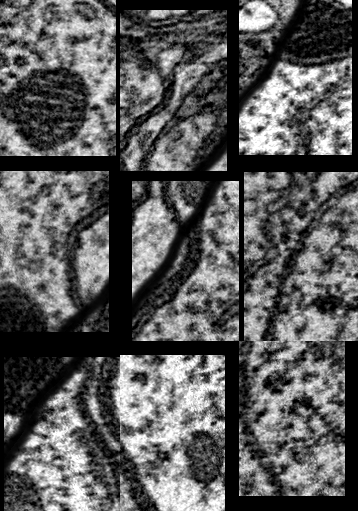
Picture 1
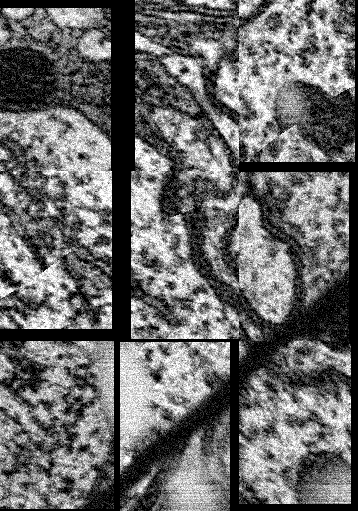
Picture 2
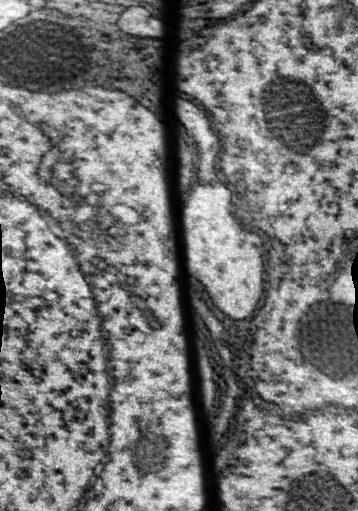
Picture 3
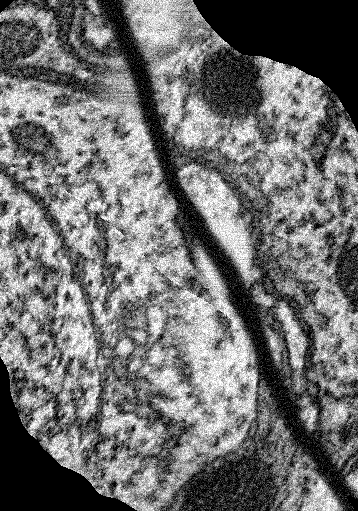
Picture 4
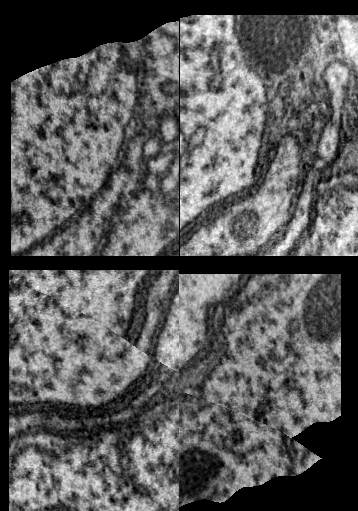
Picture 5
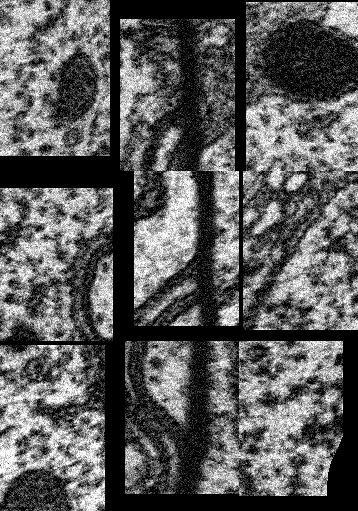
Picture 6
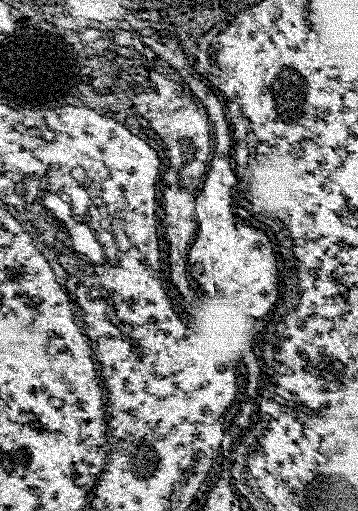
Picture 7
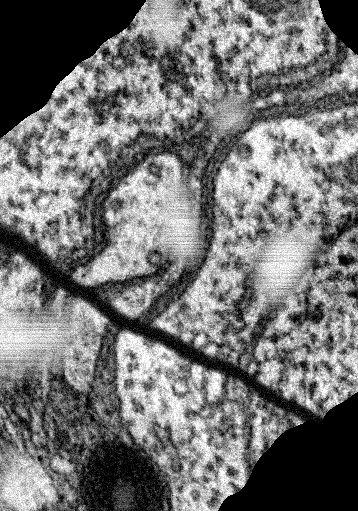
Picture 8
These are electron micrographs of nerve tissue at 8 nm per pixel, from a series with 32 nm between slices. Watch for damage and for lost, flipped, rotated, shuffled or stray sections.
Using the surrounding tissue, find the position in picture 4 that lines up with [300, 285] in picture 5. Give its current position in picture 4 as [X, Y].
[328, 289]

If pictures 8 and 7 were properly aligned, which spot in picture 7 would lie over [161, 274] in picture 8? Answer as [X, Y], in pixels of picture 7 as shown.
[183, 265]

